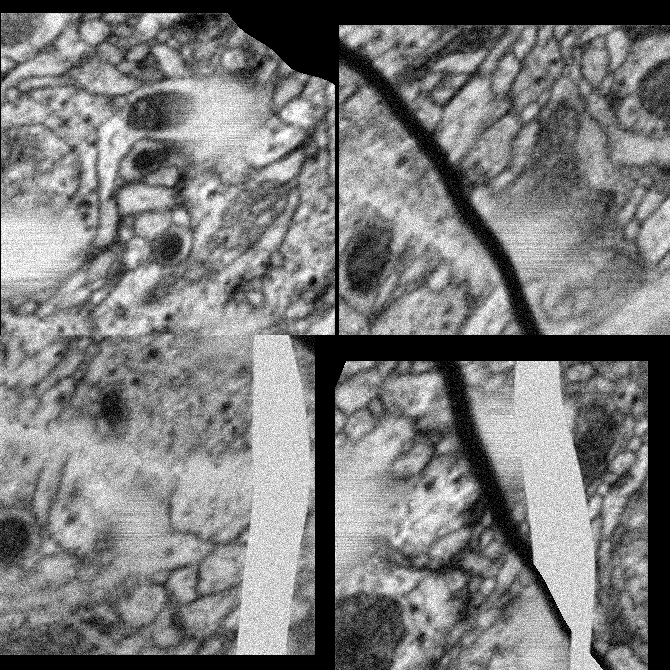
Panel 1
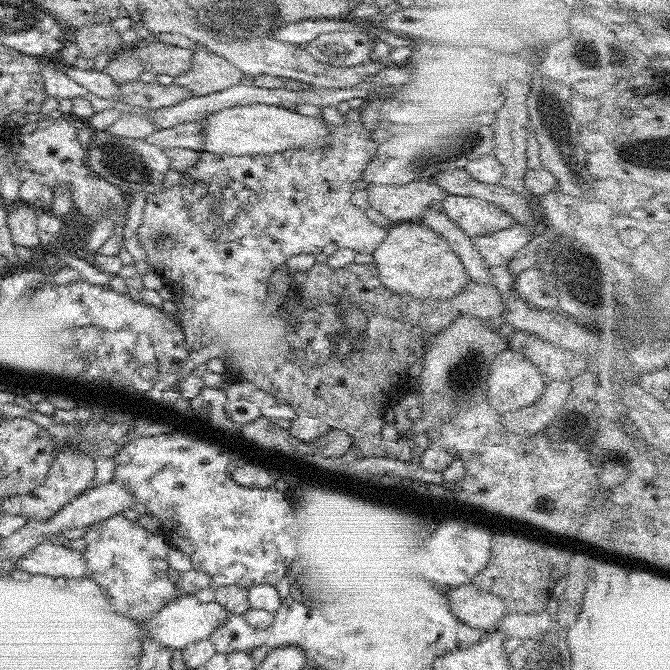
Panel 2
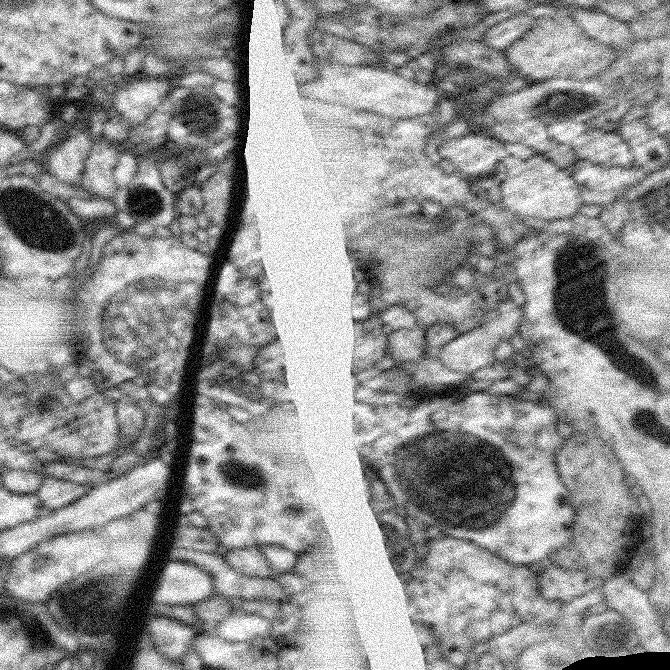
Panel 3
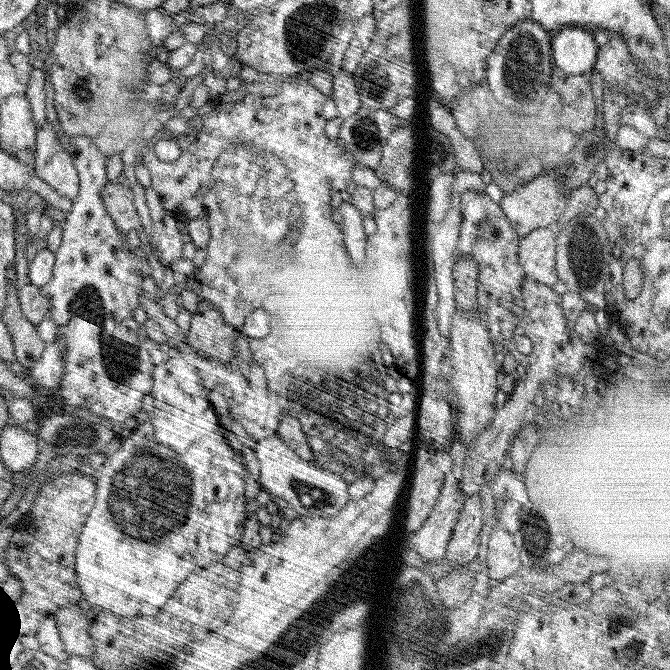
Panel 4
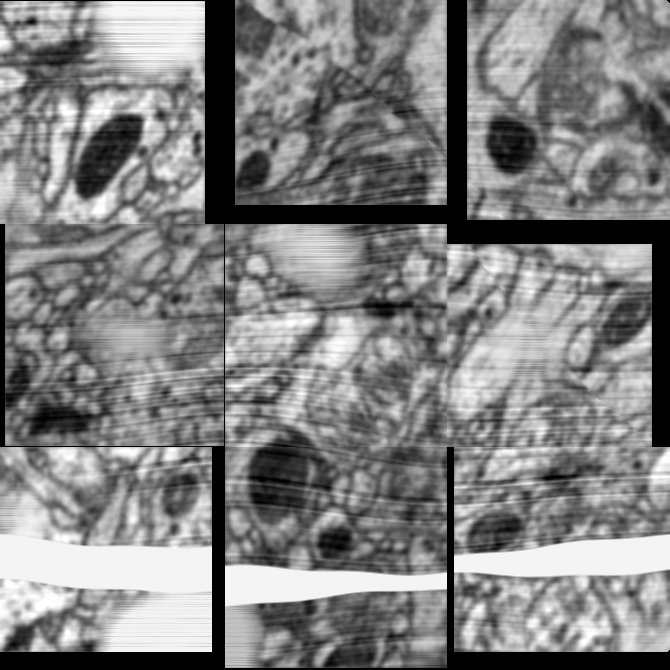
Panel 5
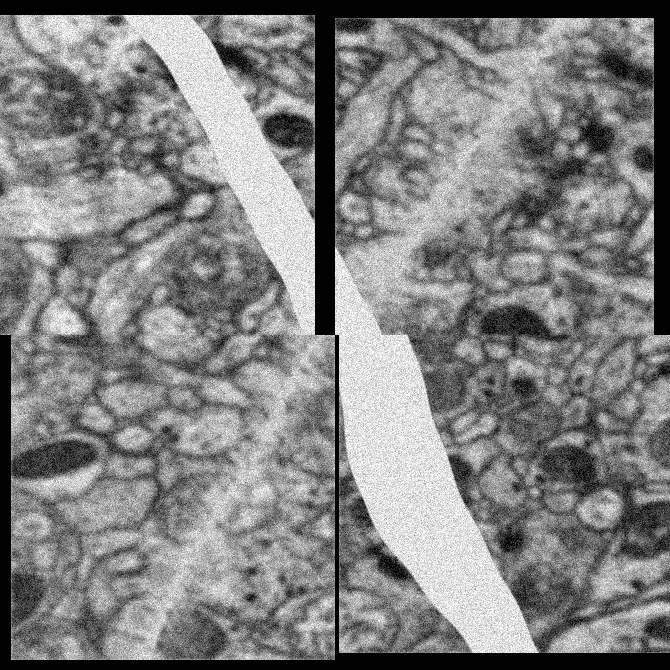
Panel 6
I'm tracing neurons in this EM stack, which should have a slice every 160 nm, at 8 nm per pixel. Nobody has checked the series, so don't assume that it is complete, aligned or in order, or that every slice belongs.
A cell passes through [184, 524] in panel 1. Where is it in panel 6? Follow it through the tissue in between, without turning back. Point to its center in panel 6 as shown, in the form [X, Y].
[163, 335]

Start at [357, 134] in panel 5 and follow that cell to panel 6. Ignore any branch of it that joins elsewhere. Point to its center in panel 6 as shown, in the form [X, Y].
[142, 230]

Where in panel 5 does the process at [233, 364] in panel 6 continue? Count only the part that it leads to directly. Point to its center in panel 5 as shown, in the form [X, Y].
[535, 271]

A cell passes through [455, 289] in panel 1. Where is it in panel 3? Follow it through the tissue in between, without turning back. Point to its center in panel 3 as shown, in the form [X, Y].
[556, 49]

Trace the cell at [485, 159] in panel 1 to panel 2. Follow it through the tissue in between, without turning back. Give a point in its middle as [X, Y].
[208, 74]

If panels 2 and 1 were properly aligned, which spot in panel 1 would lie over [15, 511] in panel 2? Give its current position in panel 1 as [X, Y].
[582, 365]

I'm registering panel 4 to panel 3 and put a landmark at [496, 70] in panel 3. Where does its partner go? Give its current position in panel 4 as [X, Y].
[523, 439]

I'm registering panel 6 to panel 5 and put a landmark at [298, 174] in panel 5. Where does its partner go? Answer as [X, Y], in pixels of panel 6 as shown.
[222, 191]

